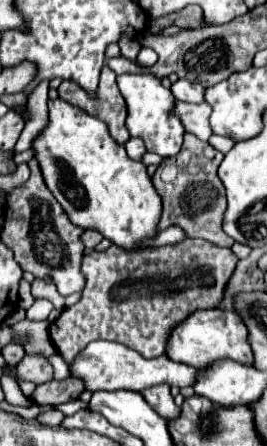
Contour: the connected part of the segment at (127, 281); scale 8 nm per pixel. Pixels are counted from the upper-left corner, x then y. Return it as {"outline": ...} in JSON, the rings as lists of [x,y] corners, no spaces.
{"outline":[[[187,238],[177,246],[143,248],[139,254],[123,254],[123,250],[115,250],[115,246],[109,246],[103,252],[85,254],[81,262],[81,274],[85,276],[83,296],[75,306],[63,310],[61,316],[49,326],[57,354],[63,356],[67,366],[71,366],[77,354],[93,340],[115,340],[133,350],[139,350],[147,358],[163,354],[173,330],[183,320],[187,320],[195,310],[219,306],[237,262],[239,260],[231,248],[215,246],[203,238]]]}

